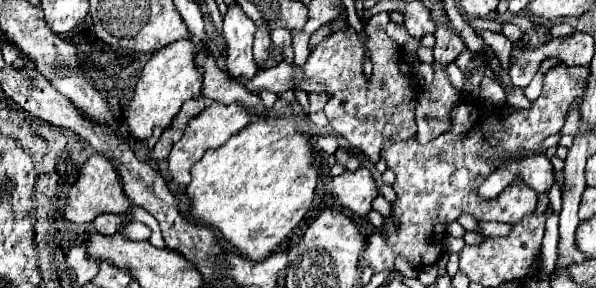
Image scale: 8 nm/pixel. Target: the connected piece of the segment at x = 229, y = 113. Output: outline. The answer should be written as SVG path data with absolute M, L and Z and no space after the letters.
M212 103L210 107L206 107L198 117L192 117L182 139L178 143L174 143L170 155L168 155L168 169L172 179L180 185L186 187L190 183L190 167L192 163L196 163L208 149L218 149L222 143L226 143L232 135L236 135L240 129L244 129L250 123L250 113L240 107L240 105L220 105L220 103Z

